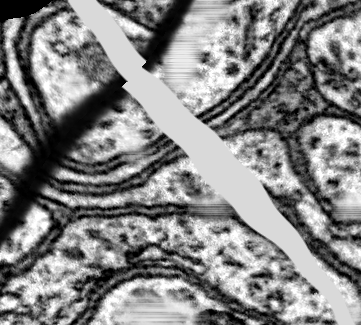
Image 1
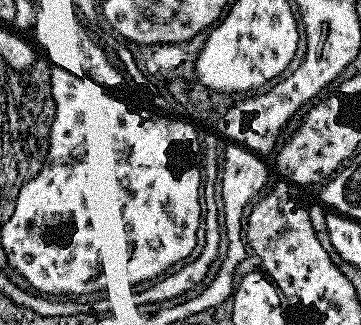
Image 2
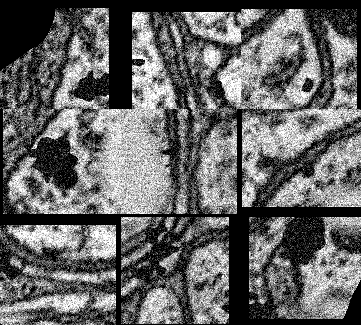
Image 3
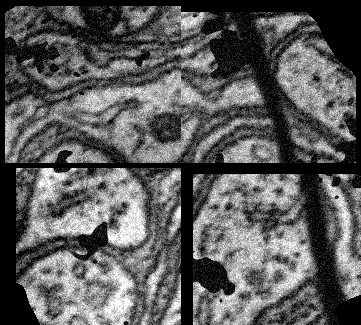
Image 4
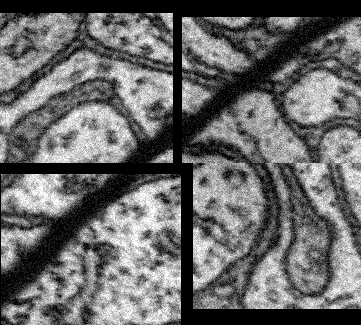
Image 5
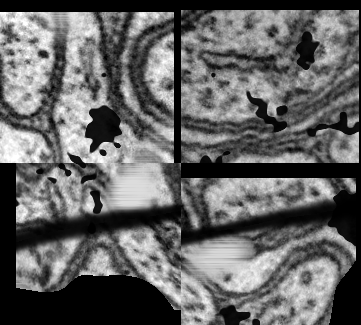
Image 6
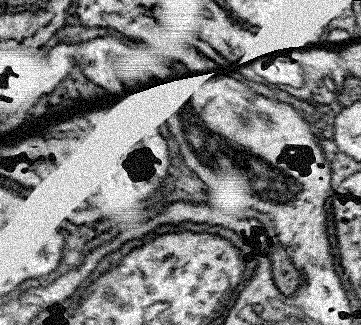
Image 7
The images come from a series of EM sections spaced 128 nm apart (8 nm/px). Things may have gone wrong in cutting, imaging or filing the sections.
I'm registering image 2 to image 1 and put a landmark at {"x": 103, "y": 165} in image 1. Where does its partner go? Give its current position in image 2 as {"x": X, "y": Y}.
{"x": 207, "y": 214}

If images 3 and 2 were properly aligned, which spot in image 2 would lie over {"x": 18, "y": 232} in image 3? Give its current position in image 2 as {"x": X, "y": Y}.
{"x": 46, "y": 265}

